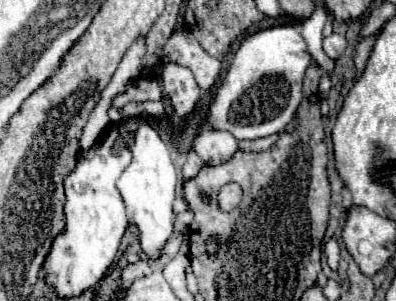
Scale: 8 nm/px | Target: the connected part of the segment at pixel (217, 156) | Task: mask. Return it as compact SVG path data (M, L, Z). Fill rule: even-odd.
M211 127L201 129L201 133L193 141L193 151L207 163L207 165L221 165L233 157L239 149L239 141L229 135L229 131L217 131Z

